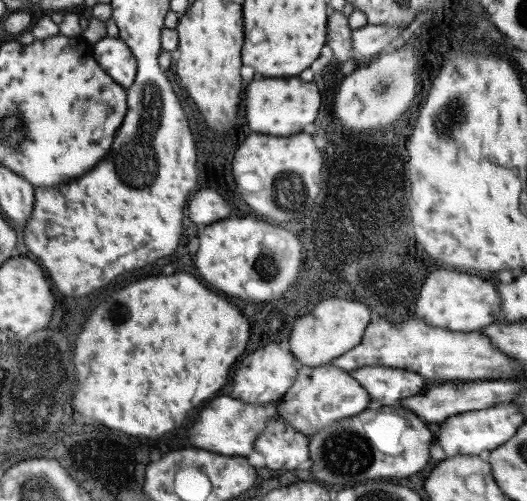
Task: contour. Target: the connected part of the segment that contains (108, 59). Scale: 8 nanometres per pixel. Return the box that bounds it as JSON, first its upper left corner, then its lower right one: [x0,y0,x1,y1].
[90,36,136,89]

